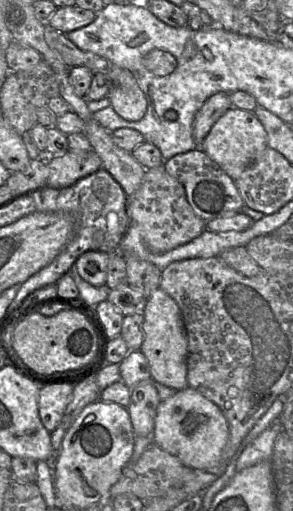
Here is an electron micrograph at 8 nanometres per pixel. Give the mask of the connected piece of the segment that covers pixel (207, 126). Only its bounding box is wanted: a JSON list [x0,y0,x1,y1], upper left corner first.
[192,92,232,147]

